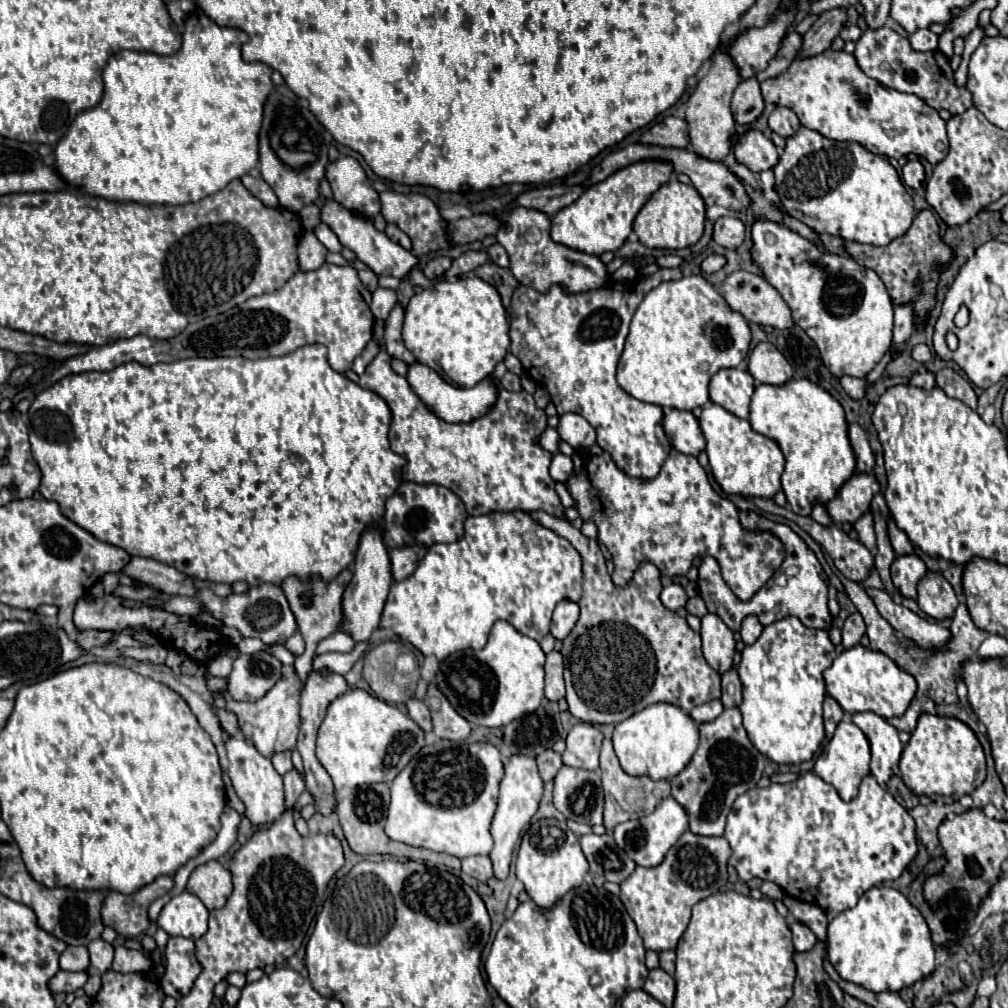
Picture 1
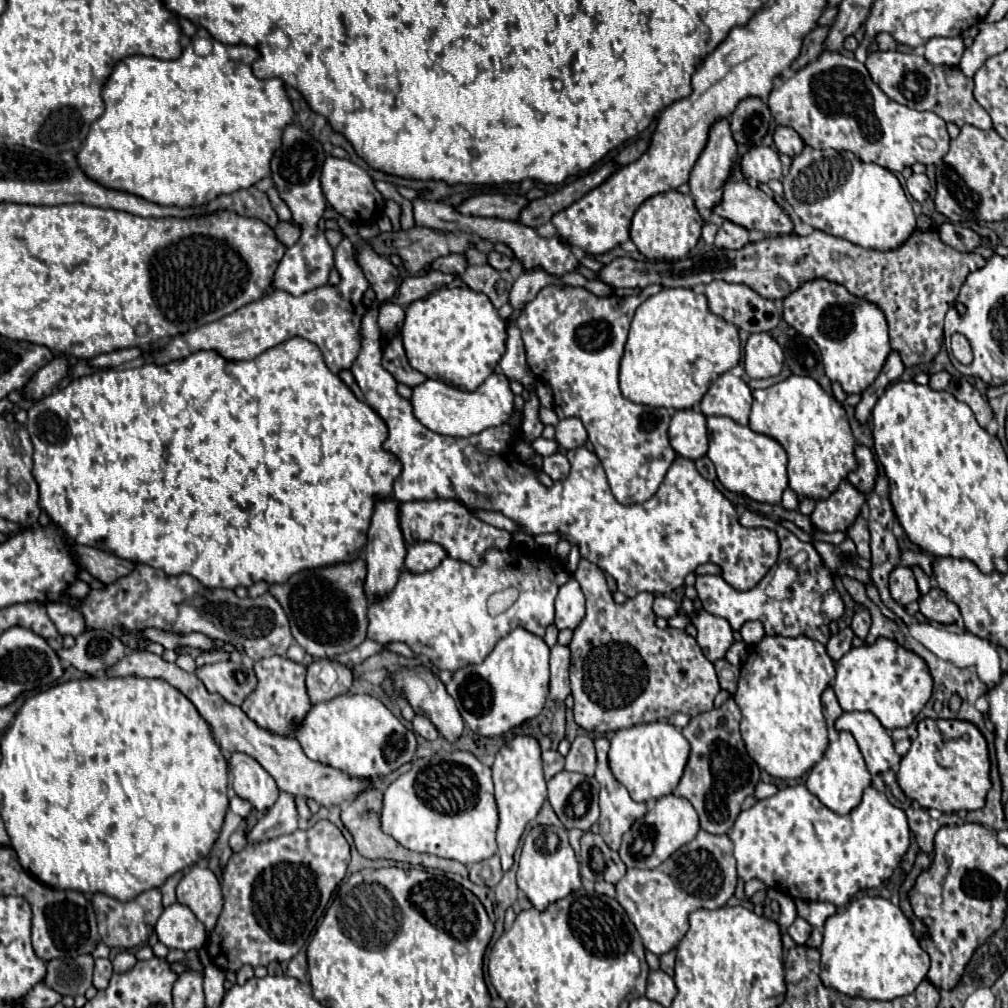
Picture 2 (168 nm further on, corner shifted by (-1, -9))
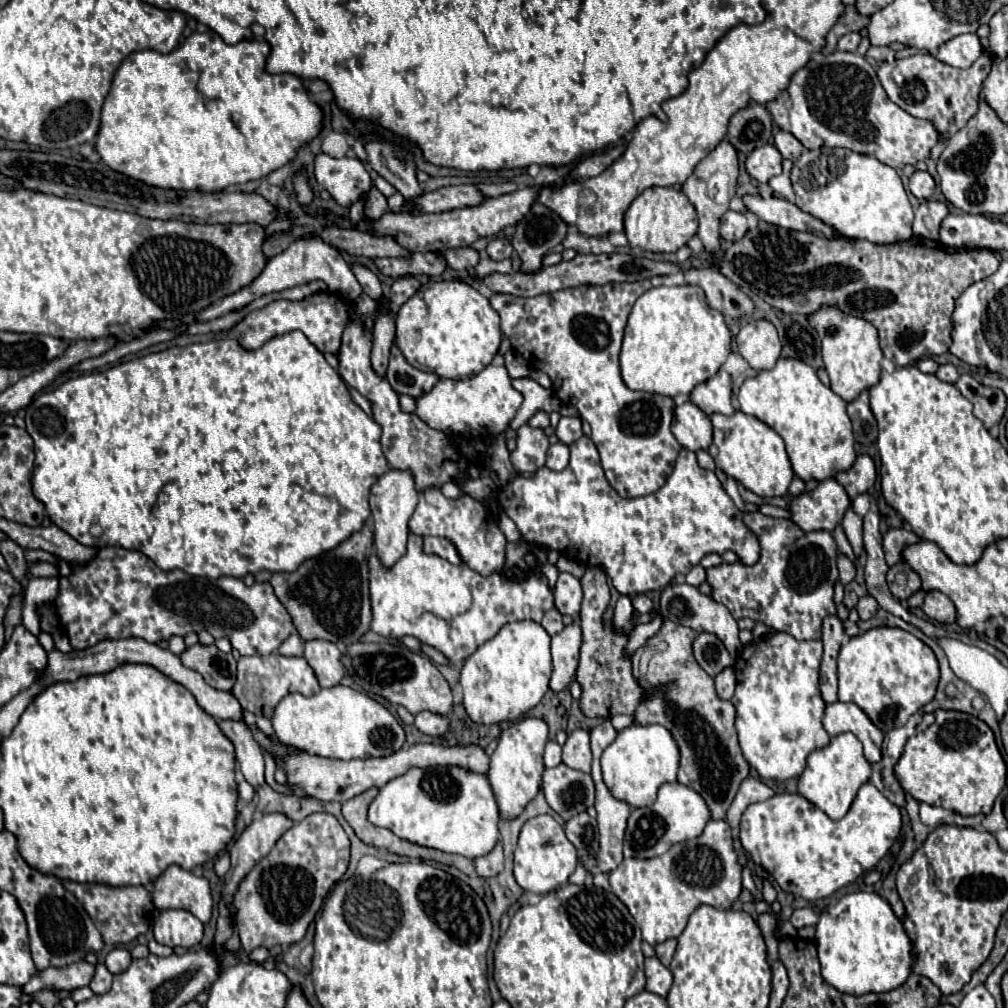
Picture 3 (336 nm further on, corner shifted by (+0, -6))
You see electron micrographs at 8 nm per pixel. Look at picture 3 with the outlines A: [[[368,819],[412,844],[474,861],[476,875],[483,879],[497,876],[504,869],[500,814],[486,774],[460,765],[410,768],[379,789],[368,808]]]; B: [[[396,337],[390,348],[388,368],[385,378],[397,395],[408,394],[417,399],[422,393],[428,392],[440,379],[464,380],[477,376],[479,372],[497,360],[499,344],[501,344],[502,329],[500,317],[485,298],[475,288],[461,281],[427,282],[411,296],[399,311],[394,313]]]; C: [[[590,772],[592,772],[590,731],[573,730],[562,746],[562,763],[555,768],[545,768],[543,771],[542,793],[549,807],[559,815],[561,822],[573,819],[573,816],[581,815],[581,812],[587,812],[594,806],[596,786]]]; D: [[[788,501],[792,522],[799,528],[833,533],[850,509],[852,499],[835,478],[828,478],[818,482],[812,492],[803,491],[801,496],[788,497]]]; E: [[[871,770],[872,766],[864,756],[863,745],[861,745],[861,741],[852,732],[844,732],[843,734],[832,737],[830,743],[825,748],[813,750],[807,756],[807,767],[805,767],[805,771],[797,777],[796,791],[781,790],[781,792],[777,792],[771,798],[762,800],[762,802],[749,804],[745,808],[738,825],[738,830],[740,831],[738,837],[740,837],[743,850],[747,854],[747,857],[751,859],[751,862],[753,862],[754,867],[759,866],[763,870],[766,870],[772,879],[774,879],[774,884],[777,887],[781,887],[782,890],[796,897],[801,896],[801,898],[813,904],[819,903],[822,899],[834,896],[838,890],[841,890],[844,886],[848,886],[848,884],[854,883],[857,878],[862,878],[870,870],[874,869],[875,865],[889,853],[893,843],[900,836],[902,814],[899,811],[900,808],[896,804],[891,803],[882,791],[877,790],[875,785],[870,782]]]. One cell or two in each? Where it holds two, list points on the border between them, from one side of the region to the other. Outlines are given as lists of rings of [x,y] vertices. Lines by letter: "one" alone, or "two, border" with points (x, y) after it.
A: two, border (499, 842), (485, 855), (480, 855), (473, 860)
B: two, border (394, 345), (414, 367), (424, 371), (432, 371), (439, 379)
C: two, border (562, 763), (576, 769), (589, 773)
D: one
E: two, border (869, 781), (858, 790), (848, 810), (838, 819), (832, 819), (812, 801), (796, 791)

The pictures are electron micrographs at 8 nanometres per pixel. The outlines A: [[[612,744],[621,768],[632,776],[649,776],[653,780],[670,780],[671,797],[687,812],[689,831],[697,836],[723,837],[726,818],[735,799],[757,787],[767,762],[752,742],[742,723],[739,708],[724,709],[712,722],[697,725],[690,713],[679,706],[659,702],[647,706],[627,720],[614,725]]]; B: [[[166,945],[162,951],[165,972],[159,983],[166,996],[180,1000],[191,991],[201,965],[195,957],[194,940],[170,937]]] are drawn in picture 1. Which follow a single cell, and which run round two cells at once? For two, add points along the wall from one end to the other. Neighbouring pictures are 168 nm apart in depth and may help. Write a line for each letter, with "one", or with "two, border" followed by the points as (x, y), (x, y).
A: two, border (699, 725), (698, 745), (692, 758), (680, 772), (669, 779)
B: one

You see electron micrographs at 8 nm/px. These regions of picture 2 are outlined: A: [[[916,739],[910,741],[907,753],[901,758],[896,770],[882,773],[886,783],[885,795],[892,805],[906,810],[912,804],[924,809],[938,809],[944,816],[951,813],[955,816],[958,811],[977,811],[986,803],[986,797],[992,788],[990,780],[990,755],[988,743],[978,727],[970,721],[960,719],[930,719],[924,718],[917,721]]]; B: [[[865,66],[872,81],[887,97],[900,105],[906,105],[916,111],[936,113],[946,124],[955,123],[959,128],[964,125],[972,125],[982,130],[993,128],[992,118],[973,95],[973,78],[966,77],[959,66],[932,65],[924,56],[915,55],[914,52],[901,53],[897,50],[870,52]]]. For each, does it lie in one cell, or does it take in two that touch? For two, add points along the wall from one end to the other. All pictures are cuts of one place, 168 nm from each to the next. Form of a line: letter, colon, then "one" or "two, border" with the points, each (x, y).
A: two, border (896, 770), (898, 786), (914, 803)
B: one

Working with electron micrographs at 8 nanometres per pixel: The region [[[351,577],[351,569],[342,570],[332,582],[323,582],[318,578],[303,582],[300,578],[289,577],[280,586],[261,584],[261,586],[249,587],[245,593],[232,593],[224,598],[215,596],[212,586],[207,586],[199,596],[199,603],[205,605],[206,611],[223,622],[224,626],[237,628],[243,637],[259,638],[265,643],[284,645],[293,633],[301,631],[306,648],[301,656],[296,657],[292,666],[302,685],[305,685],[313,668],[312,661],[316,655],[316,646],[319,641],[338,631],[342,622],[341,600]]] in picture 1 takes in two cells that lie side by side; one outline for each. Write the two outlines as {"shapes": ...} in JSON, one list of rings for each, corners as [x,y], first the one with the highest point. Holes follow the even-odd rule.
{"shapes":[[[[351,569],[342,570],[332,582],[323,582],[318,578],[311,578],[307,582],[303,582],[300,578],[289,577],[280,585],[287,601],[289,602],[291,611],[295,615],[298,631],[301,631],[302,638],[305,639],[306,648],[301,656],[296,657],[292,664],[295,673],[301,679],[302,685],[305,685],[310,671],[312,671],[312,661],[315,650],[319,641],[328,638],[334,632],[338,631],[338,627],[342,622],[342,606],[341,600],[347,584],[352,577]]],[[[274,584],[252,586],[245,593],[232,593],[224,598],[215,596],[212,586],[207,586],[199,596],[199,603],[205,605],[206,611],[223,622],[224,626],[237,628],[243,637],[259,638],[265,643],[284,645],[287,638],[298,631],[295,615],[291,611],[283,590]]]]}

